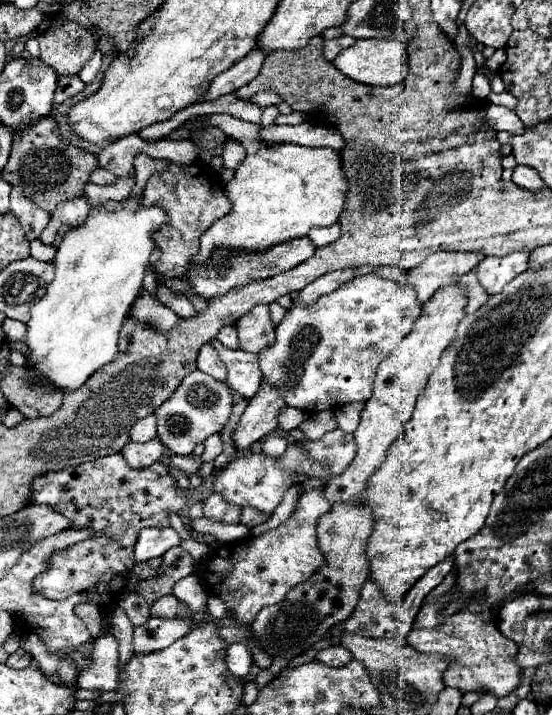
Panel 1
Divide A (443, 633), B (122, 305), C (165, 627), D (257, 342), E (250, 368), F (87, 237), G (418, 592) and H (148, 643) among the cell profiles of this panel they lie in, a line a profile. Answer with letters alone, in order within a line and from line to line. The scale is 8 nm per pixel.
A
B F
C H
D
E
G

